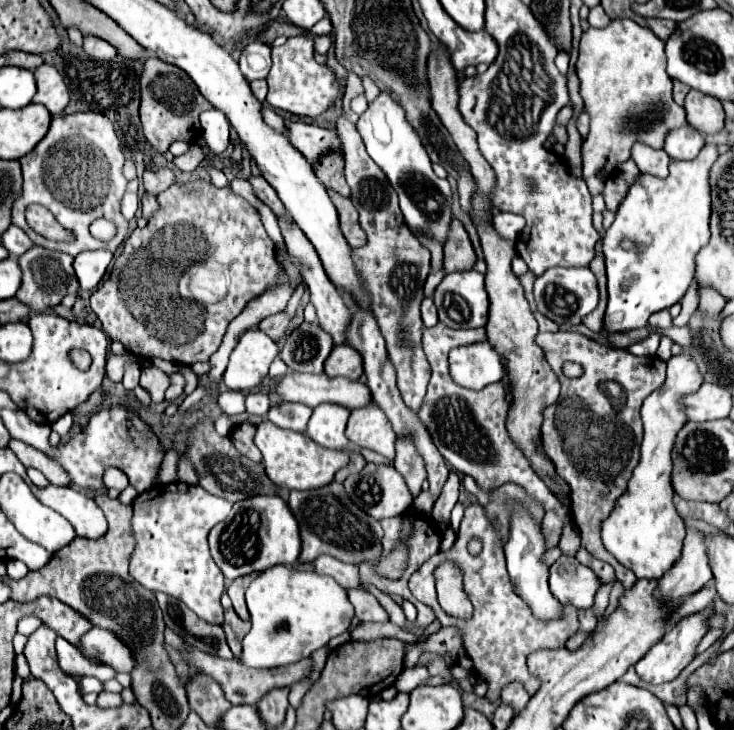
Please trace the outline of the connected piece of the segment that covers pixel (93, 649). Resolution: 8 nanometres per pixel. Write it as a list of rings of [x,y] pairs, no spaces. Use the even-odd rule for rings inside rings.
[[[88,630],[78,642],[78,648],[82,654],[98,658],[102,664],[108,664],[116,672],[130,672],[134,668],[130,650],[126,650],[126,646],[122,646],[122,642],[118,642],[118,638],[114,638],[114,634],[110,634],[108,630]]]

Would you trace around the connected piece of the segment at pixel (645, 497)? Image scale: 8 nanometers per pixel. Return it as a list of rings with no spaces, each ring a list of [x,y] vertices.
[[[670,328],[666,330],[676,344],[682,346],[680,356],[672,356],[668,360],[666,382],[654,390],[642,404],[642,422],[644,422],[644,440],[642,440],[642,458],[636,466],[628,492],[618,498],[616,508],[610,512],[606,522],[602,522],[602,542],[610,554],[616,556],[622,566],[630,568],[636,578],[660,580],[682,554],[682,544],[686,536],[686,526],[678,516],[672,504],[672,458],[670,452],[674,448],[674,440],[678,430],[686,424],[686,414],[682,400],[688,394],[694,394],[704,382],[698,364],[692,358],[694,334],[690,328]]]

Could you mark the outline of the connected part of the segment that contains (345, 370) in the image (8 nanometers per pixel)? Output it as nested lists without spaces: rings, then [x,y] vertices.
[[[350,344],[334,346],[334,350],[330,352],[330,356],[328,356],[326,364],[324,364],[324,372],[330,378],[344,376],[344,378],[350,378],[350,380],[358,380],[364,374],[362,356]]]

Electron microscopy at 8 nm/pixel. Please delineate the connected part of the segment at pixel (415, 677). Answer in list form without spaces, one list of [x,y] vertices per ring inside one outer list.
[[[416,666],[414,670],[404,670],[398,676],[398,682],[394,684],[398,692],[412,692],[416,686],[420,686],[422,682],[426,682],[430,678],[428,668],[426,666]]]

